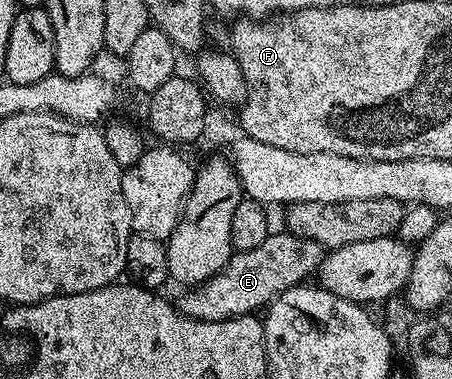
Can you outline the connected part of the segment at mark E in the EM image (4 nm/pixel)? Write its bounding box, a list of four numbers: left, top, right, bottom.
[176,230,322,322]

